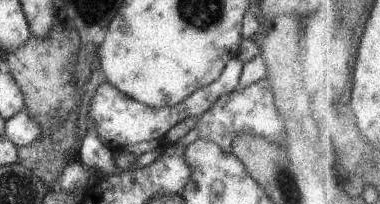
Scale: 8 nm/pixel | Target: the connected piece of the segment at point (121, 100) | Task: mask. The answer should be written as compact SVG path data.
M234 57L227 62L221 76L209 86L195 90L193 94L187 96L183 102L176 106L167 106L165 108L152 108L131 100L129 96L124 96L117 88L108 83L101 83L95 94L89 101L89 119L92 120L96 128L97 136L100 142L109 150L117 151L127 145L139 144L144 141L161 141L165 137L165 132L175 127L186 118L199 120L201 116L221 98L223 95L231 94L237 88L242 74L243 62Z

